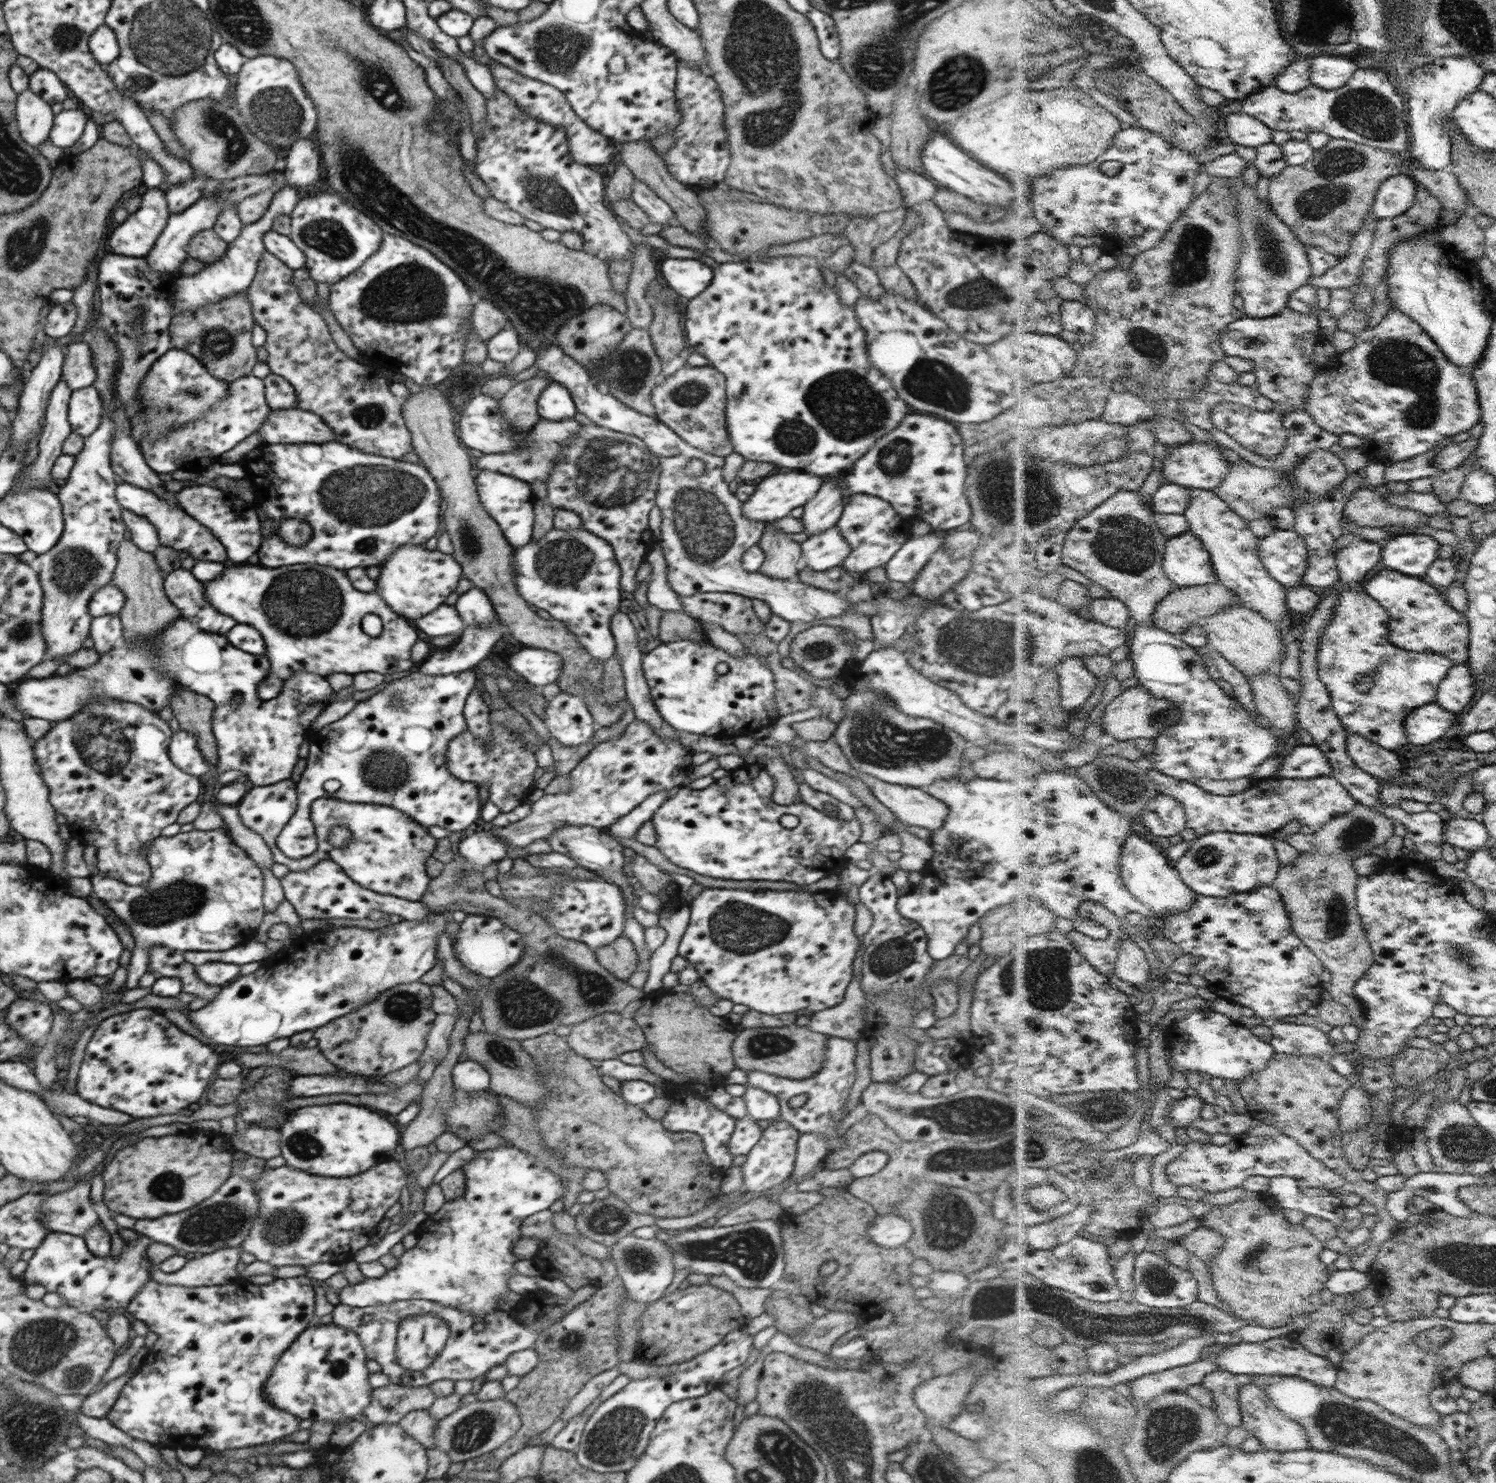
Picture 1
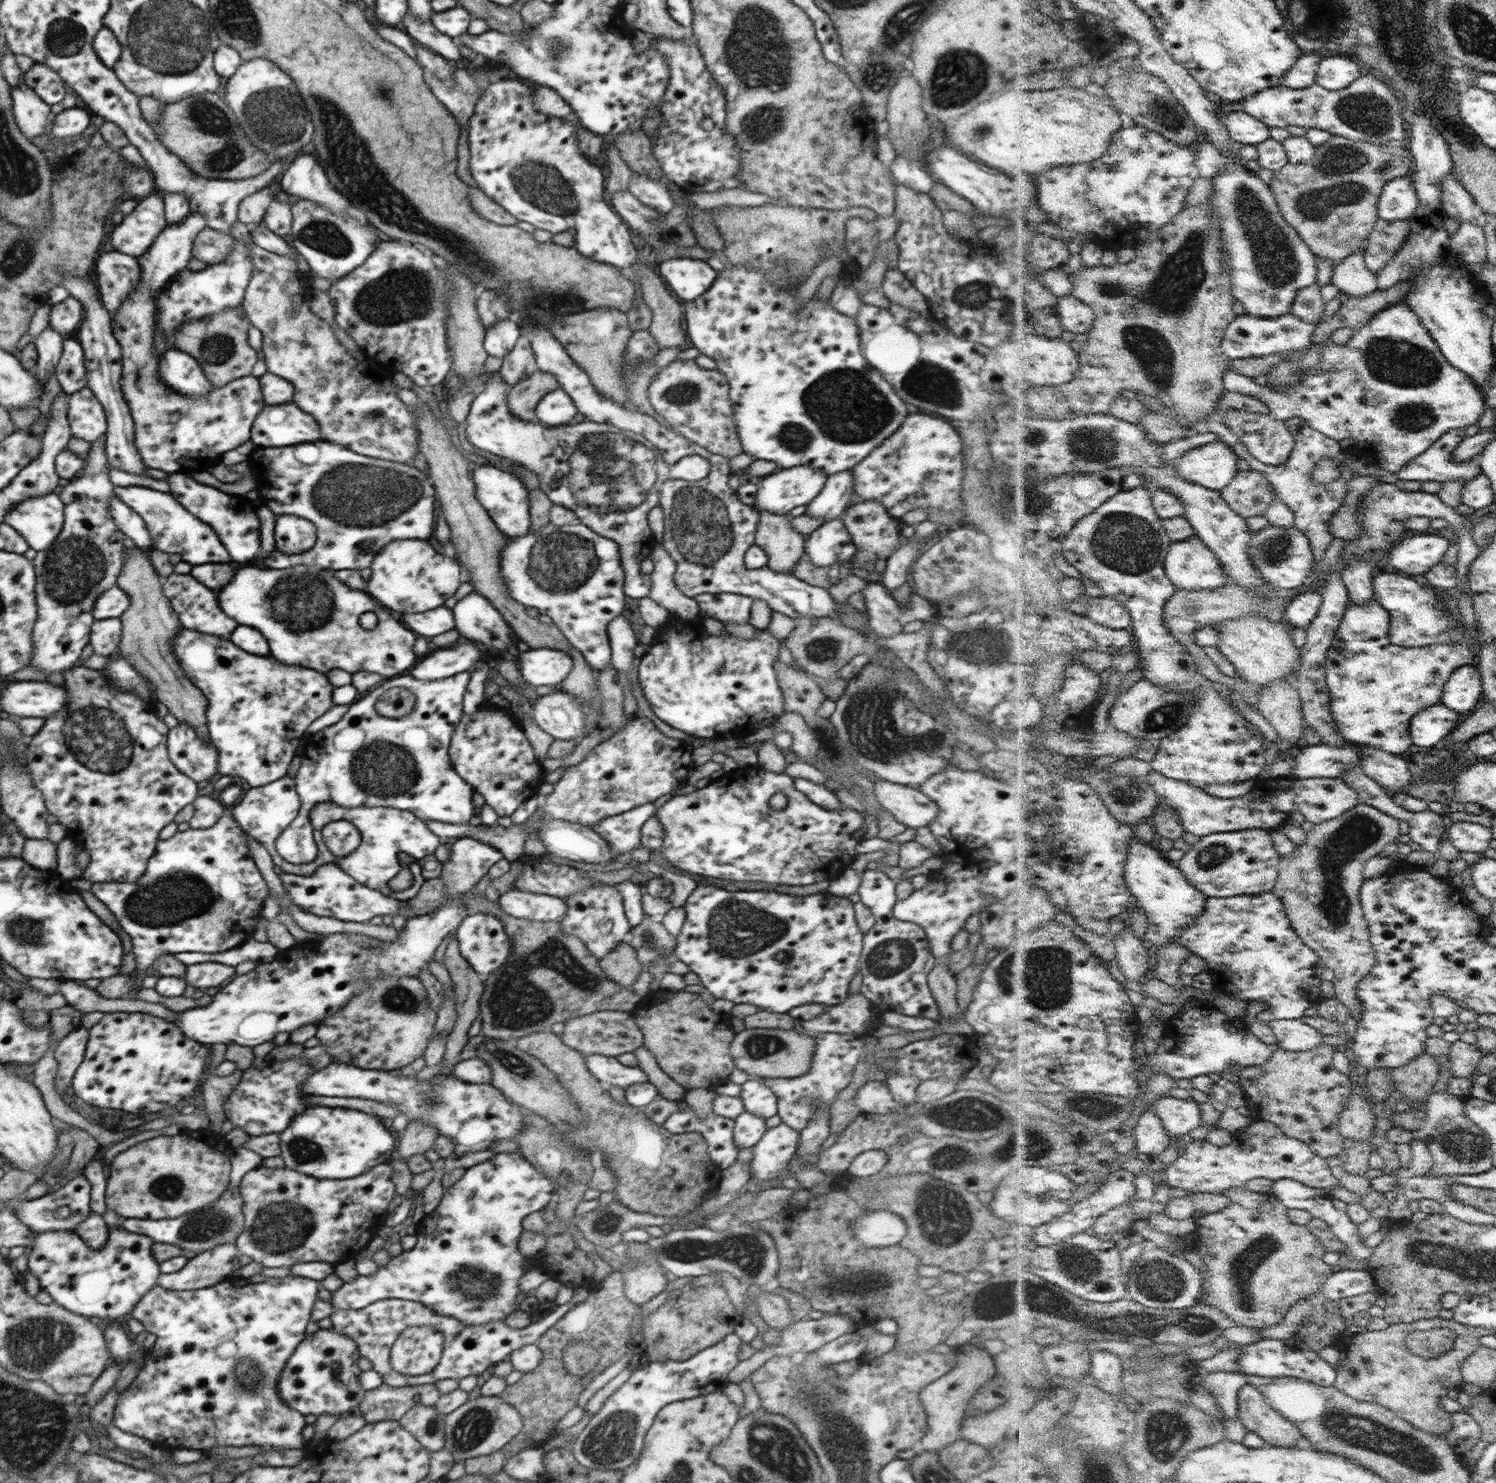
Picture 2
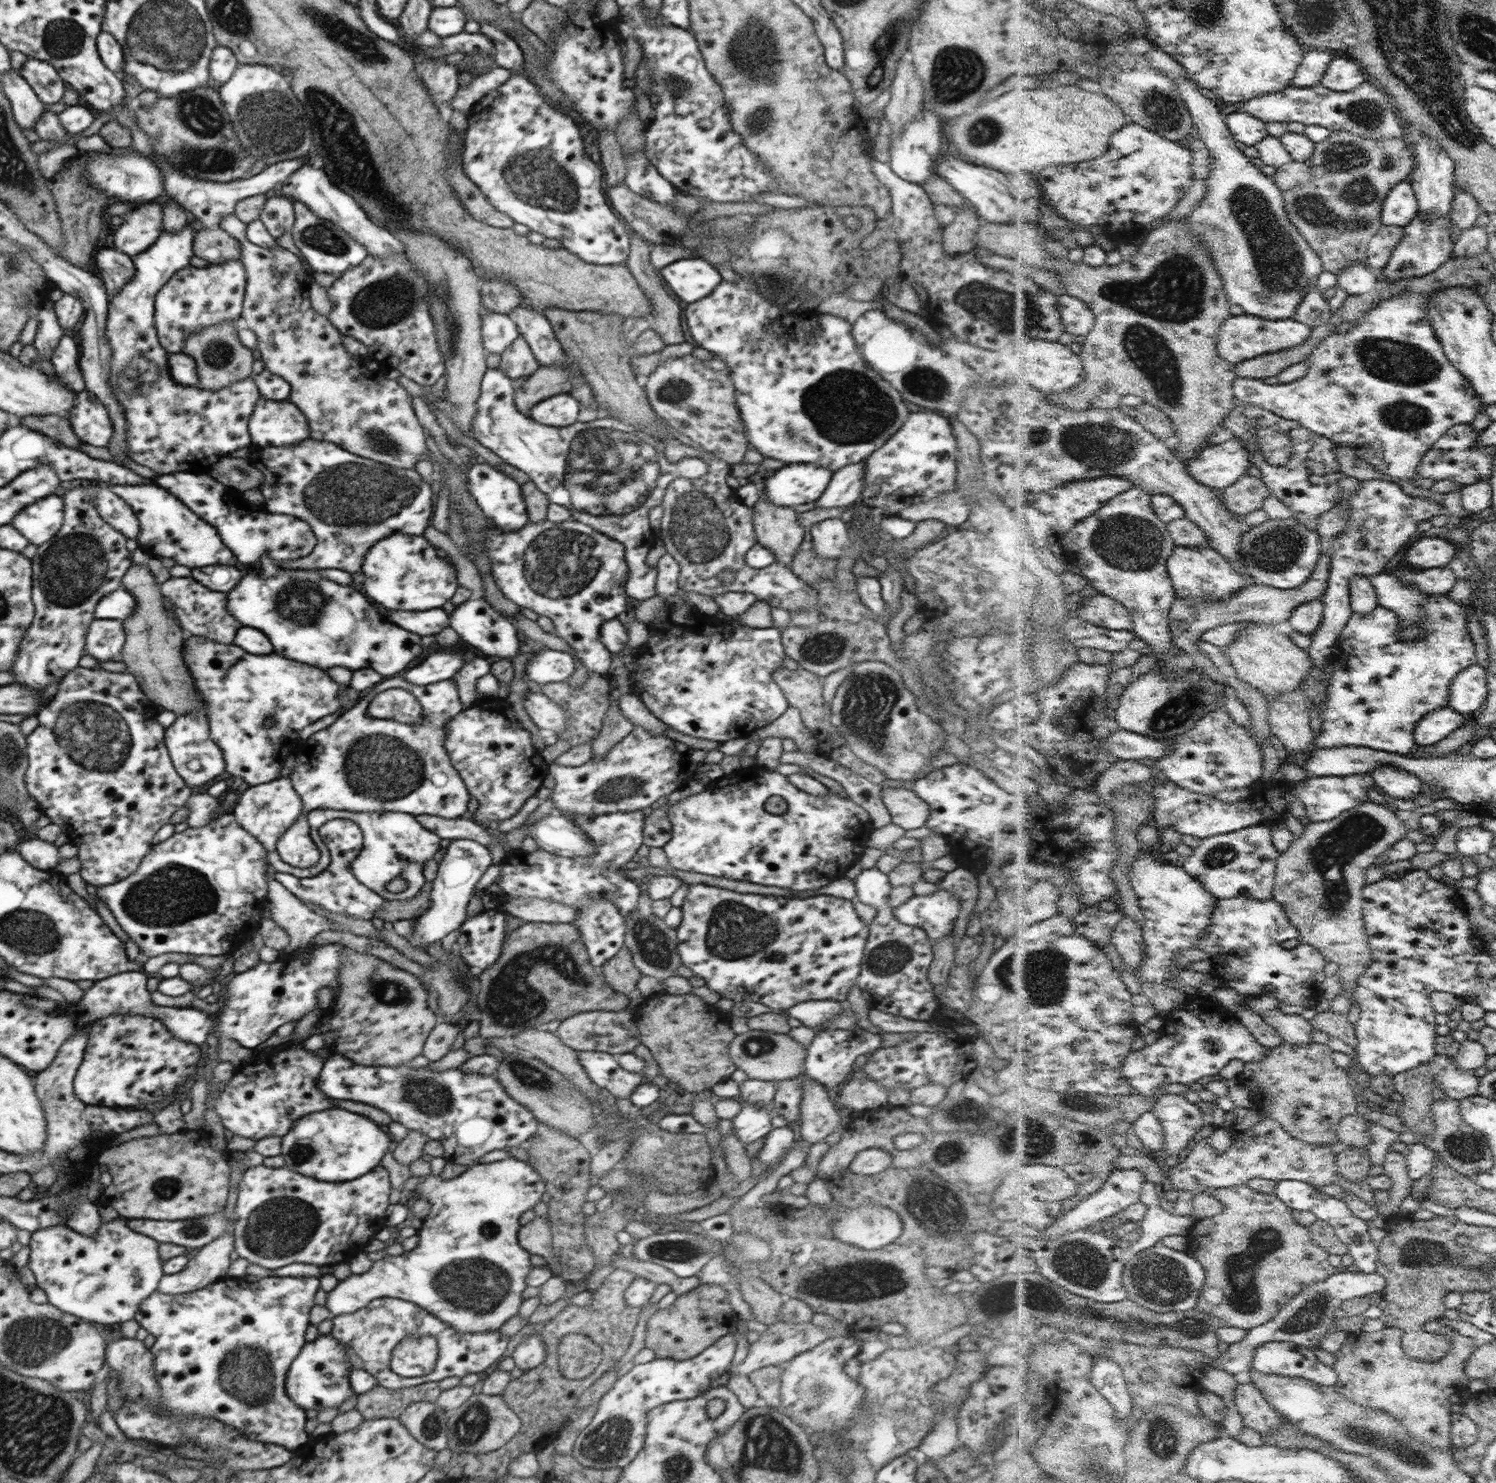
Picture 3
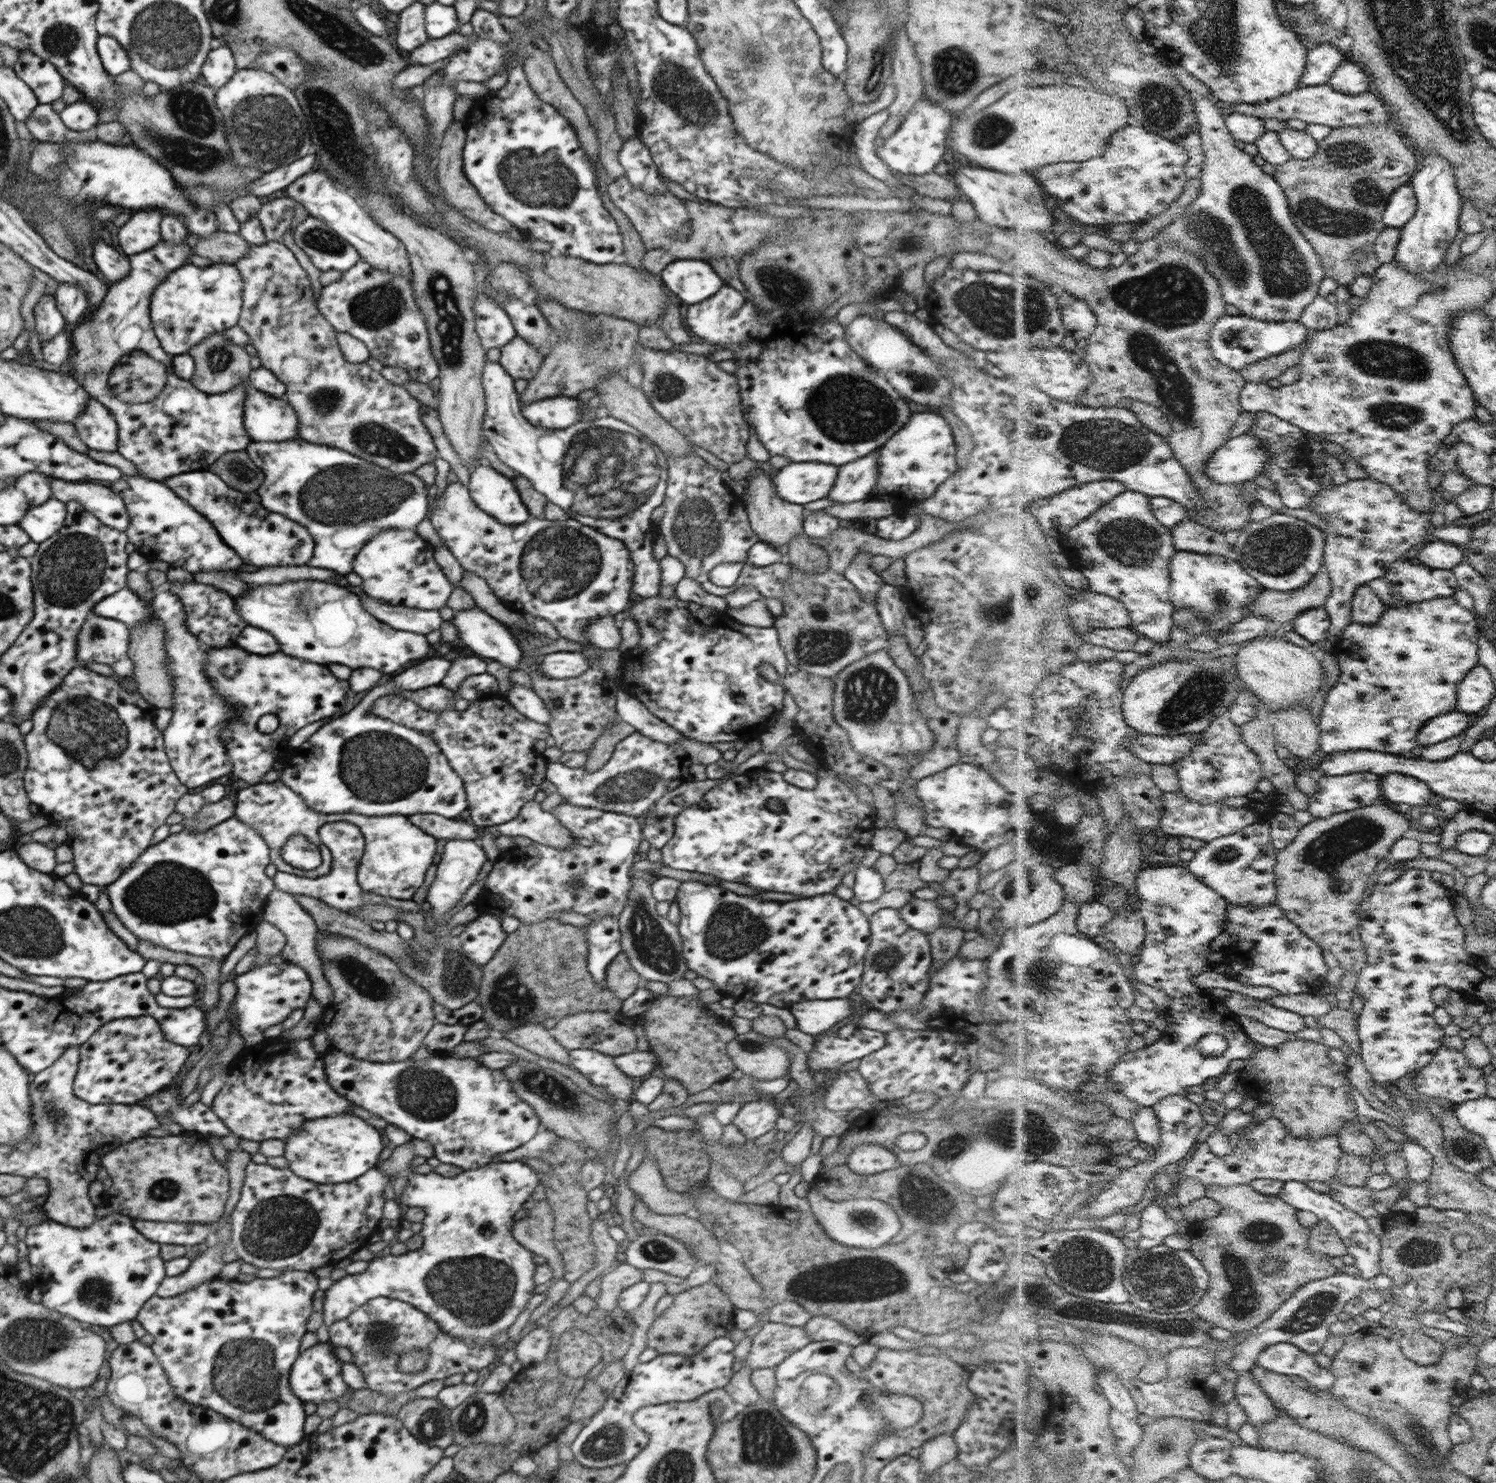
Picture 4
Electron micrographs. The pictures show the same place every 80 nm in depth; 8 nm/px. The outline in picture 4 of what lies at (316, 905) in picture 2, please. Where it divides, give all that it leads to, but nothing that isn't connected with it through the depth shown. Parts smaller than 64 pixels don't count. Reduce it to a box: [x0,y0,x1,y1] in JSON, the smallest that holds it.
[273,820,365,912]

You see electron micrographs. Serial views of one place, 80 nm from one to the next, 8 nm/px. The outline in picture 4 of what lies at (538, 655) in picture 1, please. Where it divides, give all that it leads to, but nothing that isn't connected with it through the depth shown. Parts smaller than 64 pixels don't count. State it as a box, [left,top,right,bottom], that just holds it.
[537,652,590,680]

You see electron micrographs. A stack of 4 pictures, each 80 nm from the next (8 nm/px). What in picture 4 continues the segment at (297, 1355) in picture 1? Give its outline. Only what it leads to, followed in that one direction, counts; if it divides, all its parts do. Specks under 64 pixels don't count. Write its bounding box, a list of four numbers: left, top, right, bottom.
[289,1343,347,1404]

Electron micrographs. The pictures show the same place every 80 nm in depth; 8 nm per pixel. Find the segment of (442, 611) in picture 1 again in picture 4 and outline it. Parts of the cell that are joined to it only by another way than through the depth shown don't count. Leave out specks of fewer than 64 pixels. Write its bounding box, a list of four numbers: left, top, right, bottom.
[361,595,444,636]

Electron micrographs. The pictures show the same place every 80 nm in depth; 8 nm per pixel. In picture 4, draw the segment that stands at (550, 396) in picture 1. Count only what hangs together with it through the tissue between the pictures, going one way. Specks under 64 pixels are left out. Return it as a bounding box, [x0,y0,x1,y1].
[521,396,578,430]

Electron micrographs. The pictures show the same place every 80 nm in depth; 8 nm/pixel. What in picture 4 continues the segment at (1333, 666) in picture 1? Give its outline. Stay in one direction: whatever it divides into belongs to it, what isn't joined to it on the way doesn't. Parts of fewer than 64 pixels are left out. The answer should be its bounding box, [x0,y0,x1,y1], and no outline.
[1321,597,1480,755]

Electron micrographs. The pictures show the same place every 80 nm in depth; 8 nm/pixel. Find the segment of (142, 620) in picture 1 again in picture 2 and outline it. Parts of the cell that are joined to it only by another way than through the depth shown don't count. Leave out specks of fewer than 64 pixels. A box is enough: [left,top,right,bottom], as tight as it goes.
[116,547,212,743]

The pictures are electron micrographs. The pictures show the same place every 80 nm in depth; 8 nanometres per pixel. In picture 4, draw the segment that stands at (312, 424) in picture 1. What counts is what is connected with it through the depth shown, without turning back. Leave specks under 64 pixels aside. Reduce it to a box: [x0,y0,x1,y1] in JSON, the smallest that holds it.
[243,380,300,442]

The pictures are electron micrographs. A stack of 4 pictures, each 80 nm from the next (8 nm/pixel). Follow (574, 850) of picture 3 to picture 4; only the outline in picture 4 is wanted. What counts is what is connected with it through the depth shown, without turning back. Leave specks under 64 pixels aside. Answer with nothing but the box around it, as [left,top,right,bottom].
[479,800,573,849]

